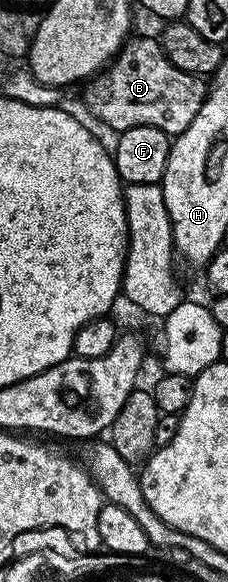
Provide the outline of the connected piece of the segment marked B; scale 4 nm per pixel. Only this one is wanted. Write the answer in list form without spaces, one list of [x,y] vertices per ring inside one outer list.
[[[131,38],[101,73],[85,84],[82,99],[86,107],[114,133],[136,125],[152,125],[171,137],[184,133],[192,125],[192,117],[204,105],[208,83],[205,78],[176,69],[157,39]]]

